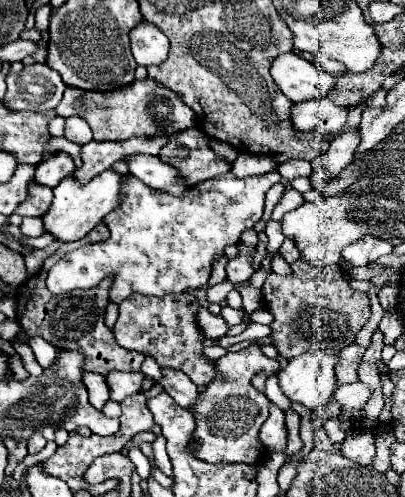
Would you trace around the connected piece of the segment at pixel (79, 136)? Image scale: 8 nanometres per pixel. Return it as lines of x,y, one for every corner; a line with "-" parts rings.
66,118
64,138
74,144
88,144
92,140
92,130
82,118

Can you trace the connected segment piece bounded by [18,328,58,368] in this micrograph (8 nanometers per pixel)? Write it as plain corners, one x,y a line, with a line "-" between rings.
20,328
18,337
28,341
32,352
34,352
34,356
36,356
36,360
38,360
38,364
40,364
42,368
52,368
52,366
56,364
56,360
58,360
58,350
56,350
52,344
46,344
44,339
38,336
28,340
22,328

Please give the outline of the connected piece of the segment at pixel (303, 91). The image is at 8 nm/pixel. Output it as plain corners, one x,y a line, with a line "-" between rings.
292,52
280,54
274,60
272,78
292,102
324,98
336,84
336,78
326,70

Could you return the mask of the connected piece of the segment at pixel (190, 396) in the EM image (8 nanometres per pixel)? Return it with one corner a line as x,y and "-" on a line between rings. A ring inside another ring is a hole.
160,368
160,372
162,378
158,380
158,384
164,388
164,392
170,394
178,406
190,410
192,404
198,400
198,386
192,380
188,380
184,372
172,372
172,368

